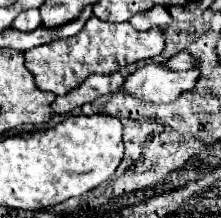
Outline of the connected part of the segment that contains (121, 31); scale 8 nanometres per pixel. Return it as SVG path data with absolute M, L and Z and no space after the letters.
M92 16L86 20L84 28L76 36L66 38L66 40L56 40L44 46L36 46L24 52L24 56L26 56L26 68L34 74L36 86L56 96L64 96L76 86L80 86L92 74L118 72L120 68L128 64L154 58L162 50L164 50L164 34L160 28L138 32L128 22L110 24L110 22L104 22Z

